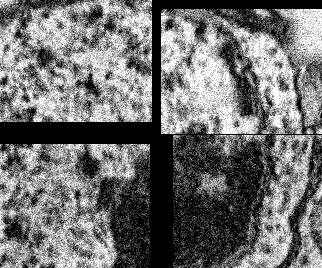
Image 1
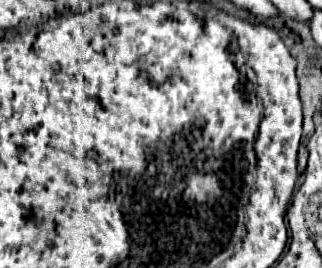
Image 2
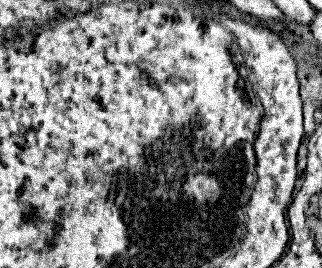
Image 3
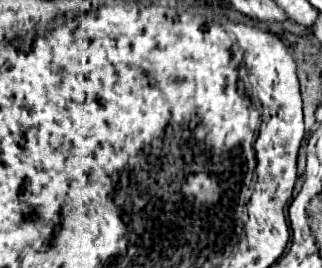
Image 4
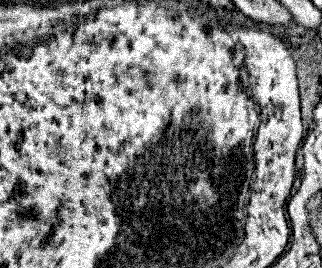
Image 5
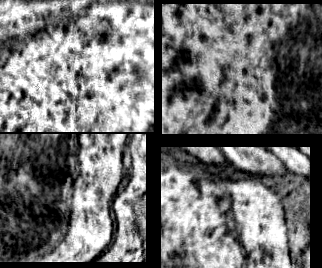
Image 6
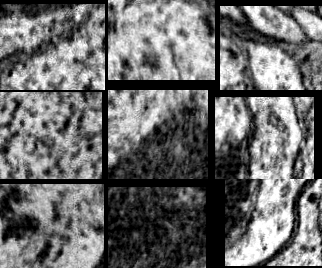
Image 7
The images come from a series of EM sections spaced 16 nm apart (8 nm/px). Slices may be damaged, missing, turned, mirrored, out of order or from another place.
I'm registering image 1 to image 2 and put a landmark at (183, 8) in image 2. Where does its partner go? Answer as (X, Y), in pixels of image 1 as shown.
(181, 15)

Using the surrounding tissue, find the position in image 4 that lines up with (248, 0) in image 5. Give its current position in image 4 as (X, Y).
(245, 0)

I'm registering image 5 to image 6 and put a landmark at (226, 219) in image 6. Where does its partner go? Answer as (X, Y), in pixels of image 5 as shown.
(240, 74)

